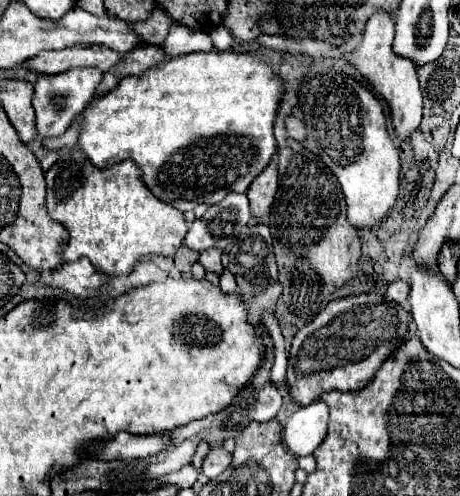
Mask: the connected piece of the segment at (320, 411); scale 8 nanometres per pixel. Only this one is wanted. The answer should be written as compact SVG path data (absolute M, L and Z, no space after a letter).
M317 400L293 412L283 430L287 448L295 456L313 454L313 450L323 442L327 434L327 420L329 420L329 408L323 400Z

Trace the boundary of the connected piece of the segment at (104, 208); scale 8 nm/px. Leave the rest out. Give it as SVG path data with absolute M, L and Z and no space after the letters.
M61 148L45 180L49 216L69 230L69 244L63 248L65 262L75 262L85 256L99 272L123 276L133 270L141 256L173 256L183 244L187 232L183 214L153 196L143 182L141 168L133 160L123 160L109 168L95 168L79 148Z

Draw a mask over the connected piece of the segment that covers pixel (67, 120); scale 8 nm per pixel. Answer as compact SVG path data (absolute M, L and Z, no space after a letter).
M71 68L61 74L41 74L35 82L35 94L33 94L33 108L35 108L35 126L37 134L47 136L61 136L69 124L85 110L89 100L95 94L95 88L101 80L101 70L97 68Z

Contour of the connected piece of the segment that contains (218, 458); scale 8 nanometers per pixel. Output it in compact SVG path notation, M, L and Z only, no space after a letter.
M215 446L215 448L211 448L211 450L207 452L207 456L203 458L201 468L203 468L205 476L213 480L213 478L217 478L223 470L227 470L229 464L231 464L231 454L229 454L225 448Z

